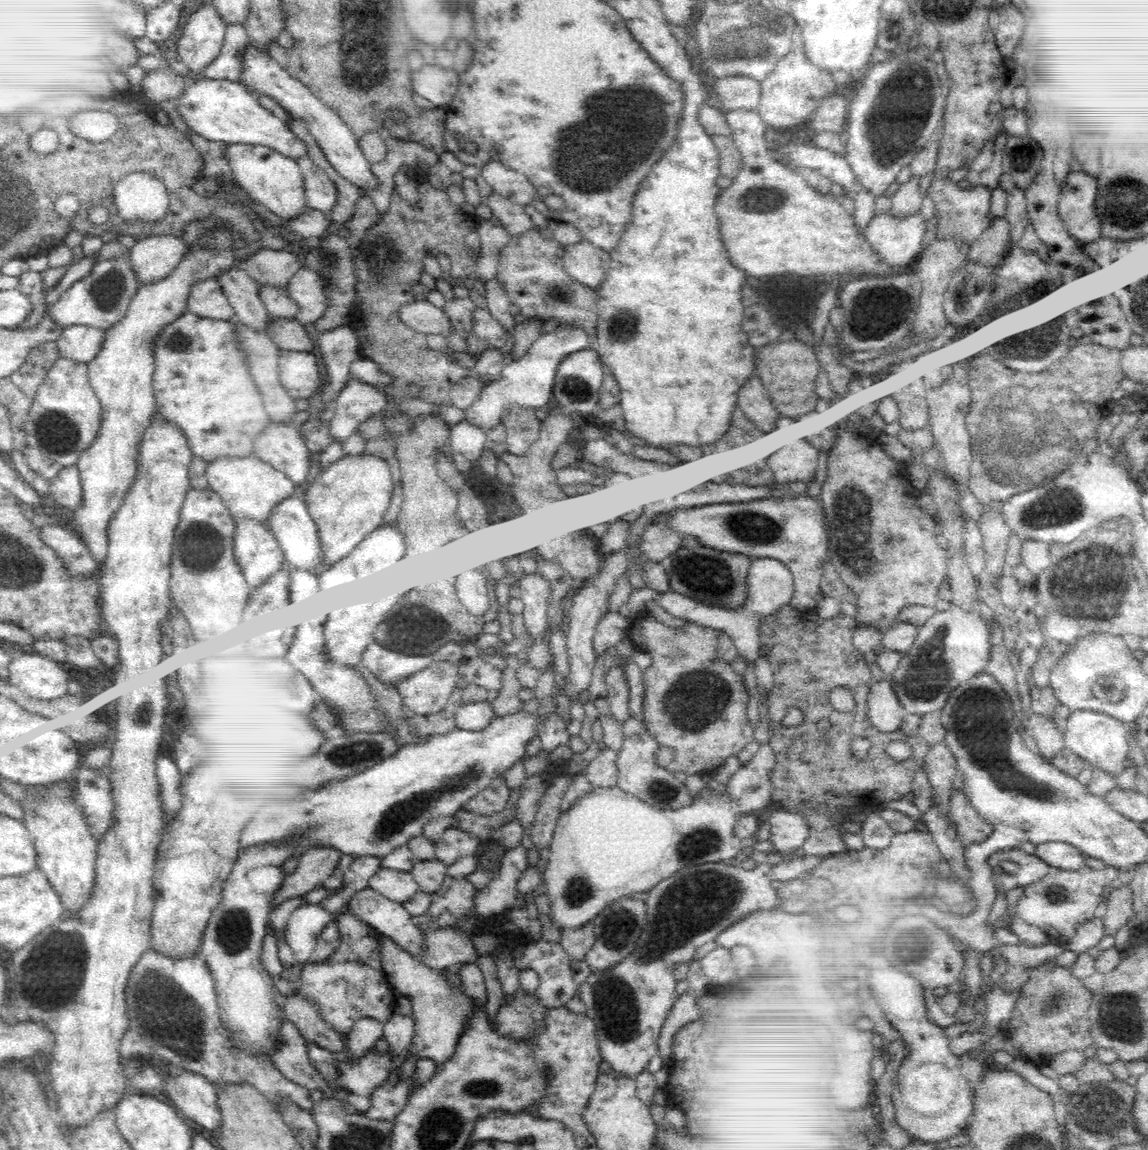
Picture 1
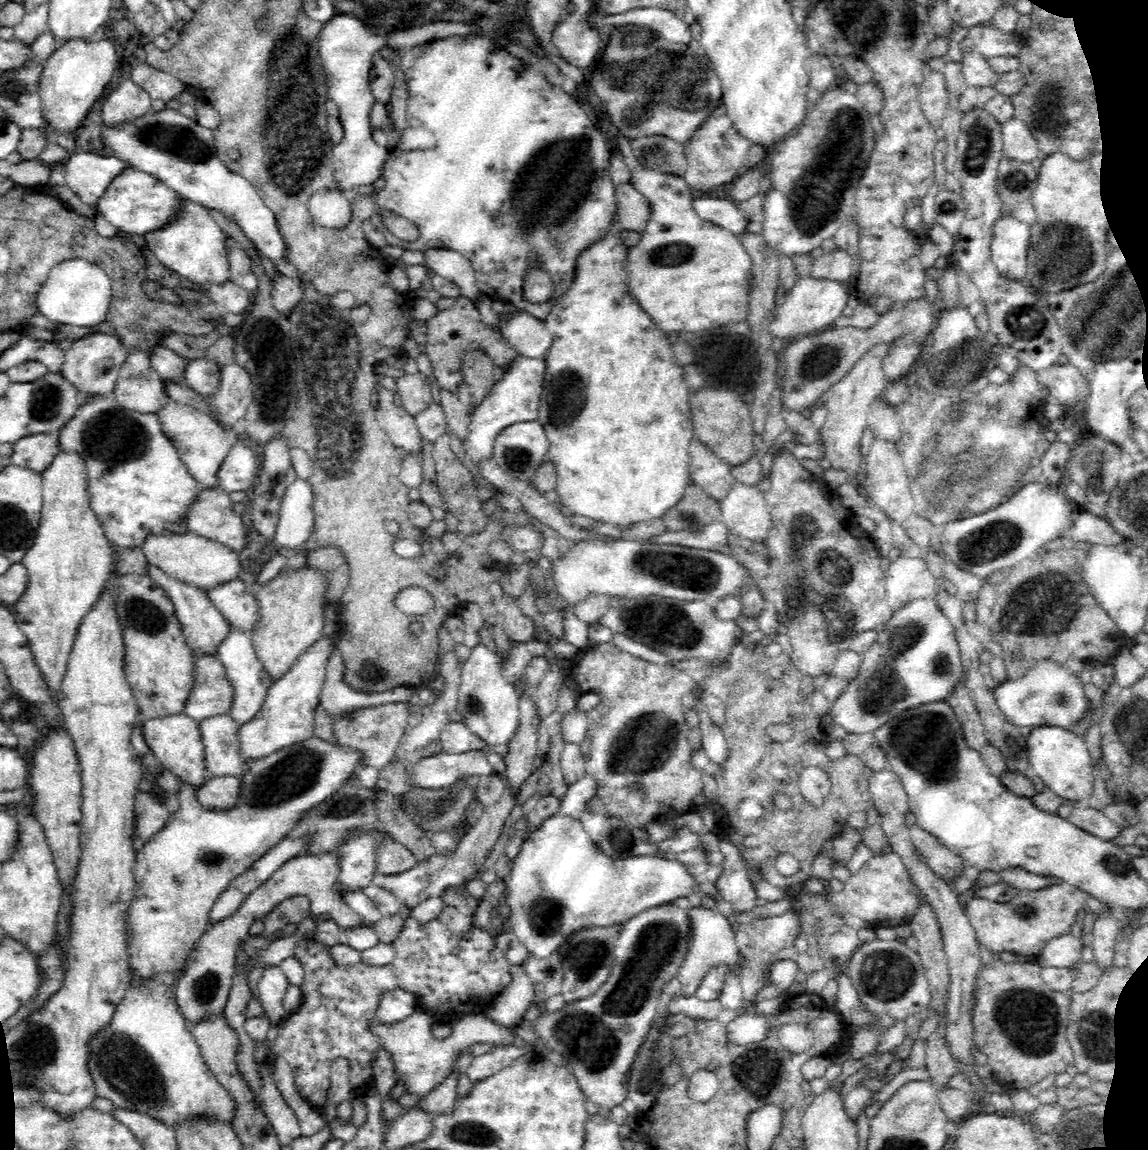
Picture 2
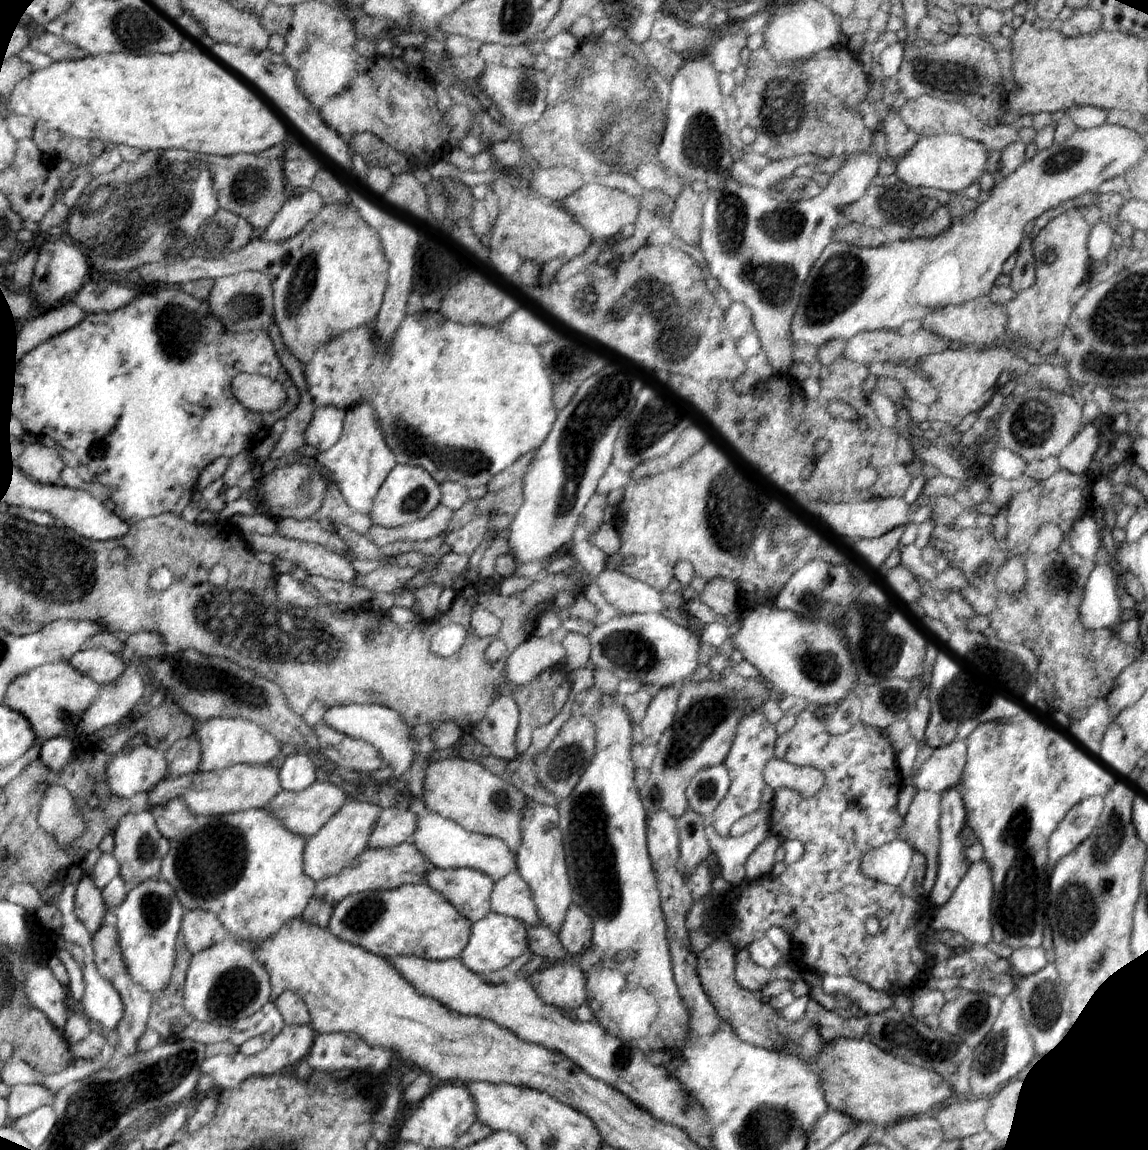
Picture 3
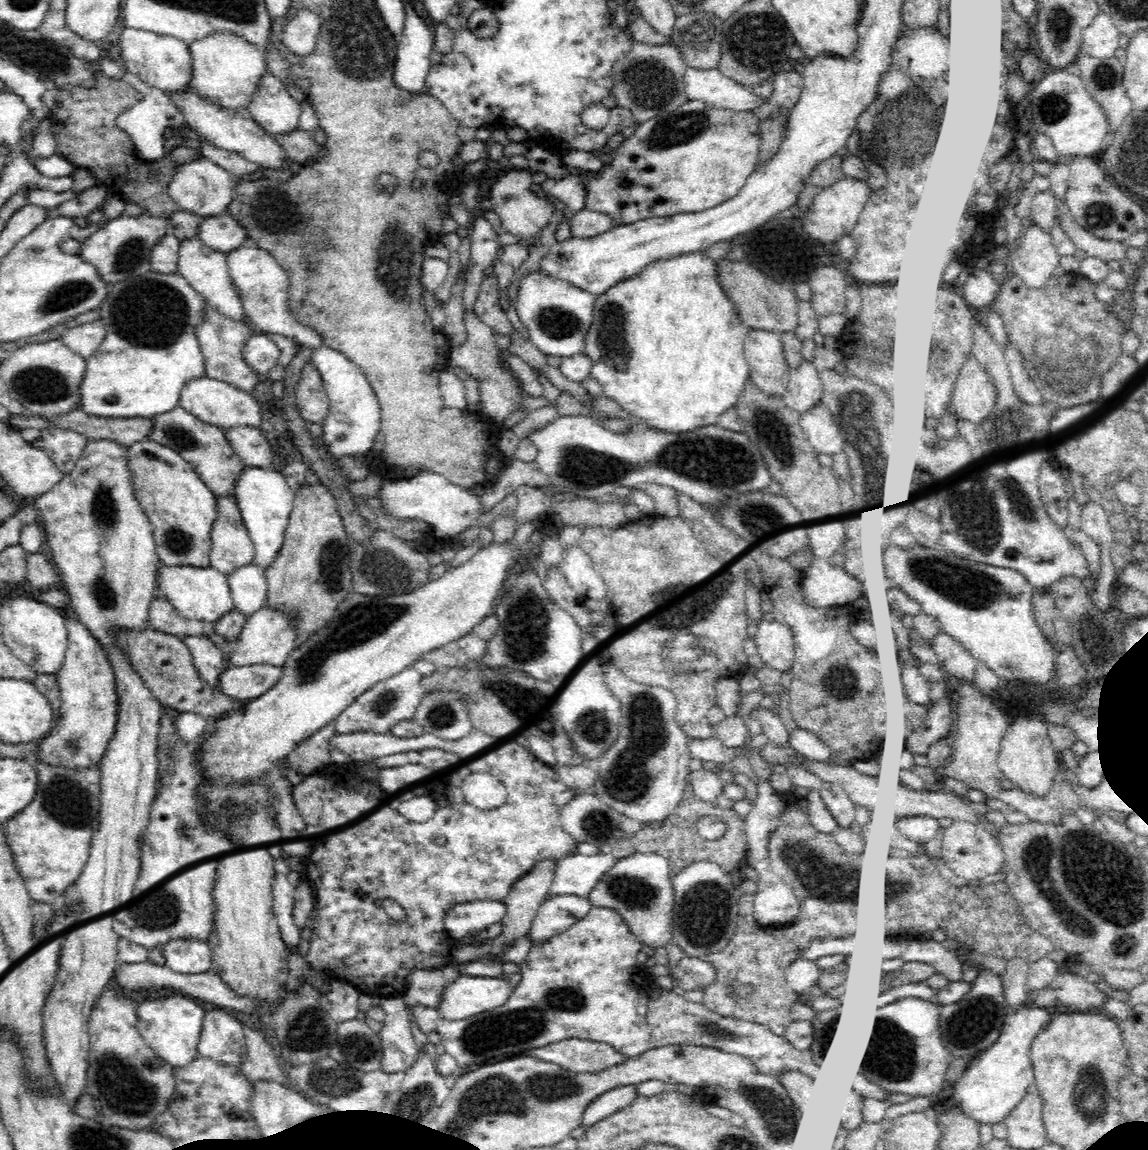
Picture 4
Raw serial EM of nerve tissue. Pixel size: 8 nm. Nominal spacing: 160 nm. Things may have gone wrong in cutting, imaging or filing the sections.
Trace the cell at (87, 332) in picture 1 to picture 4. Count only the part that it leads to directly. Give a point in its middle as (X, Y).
(83, 341)

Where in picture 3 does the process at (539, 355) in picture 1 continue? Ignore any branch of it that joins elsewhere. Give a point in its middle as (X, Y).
(361, 461)

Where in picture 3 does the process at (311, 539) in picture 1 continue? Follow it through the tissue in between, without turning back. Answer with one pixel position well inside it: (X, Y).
(393, 826)

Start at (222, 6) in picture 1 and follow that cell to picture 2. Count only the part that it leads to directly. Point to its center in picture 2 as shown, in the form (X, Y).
(160, 85)

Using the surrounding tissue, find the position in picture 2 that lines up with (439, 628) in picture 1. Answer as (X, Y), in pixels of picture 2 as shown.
(391, 683)

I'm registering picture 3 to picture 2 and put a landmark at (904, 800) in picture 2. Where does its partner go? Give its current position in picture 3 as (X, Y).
(885, 326)

